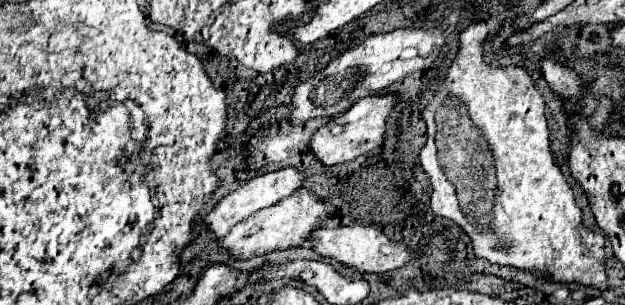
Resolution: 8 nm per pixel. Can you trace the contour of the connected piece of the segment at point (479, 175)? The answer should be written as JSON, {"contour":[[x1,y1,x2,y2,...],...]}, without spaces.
{"contour":[[477,21,477,23,471,23,463,33,461,33,461,39,459,39,459,53,455,57,455,61,451,63,449,71,447,71,447,77,445,77,445,83,441,85,441,89,435,93,435,99,425,107,423,111,423,119,427,123,427,143,425,147,419,151,419,165,423,167,423,171,429,175,429,181,431,181,431,187,433,187,433,193,431,193,431,209,435,215,441,215,441,217,447,217,451,221,455,221,457,225,461,225,465,229,465,233,471,237,473,241,473,249,475,249,475,255,477,257,483,257,487,259,489,263,495,263,495,265,511,265,511,267,517,267,517,269,527,269,527,271,535,271,543,277,551,277,553,281,563,281,563,283,571,283,571,281,577,281,577,283,583,283,583,285,593,285,593,287,599,287,599,289,605,289,607,287,607,275,605,275,605,253,603,253,603,235,599,233,593,233,593,231,587,231,581,223,581,209,575,205,575,199,573,199,573,191,569,187,569,183,565,181,561,169,555,165,553,161,553,155,551,155,551,149,547,147,549,143,549,129,547,129,547,121,545,121,545,103,543,103,543,97,541,93,533,87,533,81,531,77,527,75,527,71,519,69,519,67,501,67,501,69,493,69,493,67,487,67,485,61,481,59,481,43,485,41,487,37,487,25,483,21]]}

